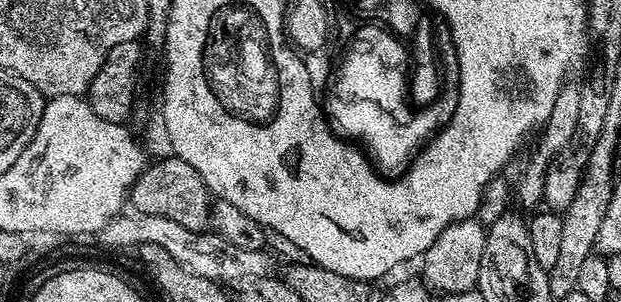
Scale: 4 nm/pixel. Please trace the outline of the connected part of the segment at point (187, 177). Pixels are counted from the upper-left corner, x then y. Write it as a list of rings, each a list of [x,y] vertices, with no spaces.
[[[167,156],[161,162],[145,165],[138,180],[132,185],[130,206],[135,213],[150,216],[166,216],[166,220],[174,220],[182,224],[182,228],[191,230],[208,230],[213,199],[210,197],[208,186],[186,164],[186,160],[175,156]]]

